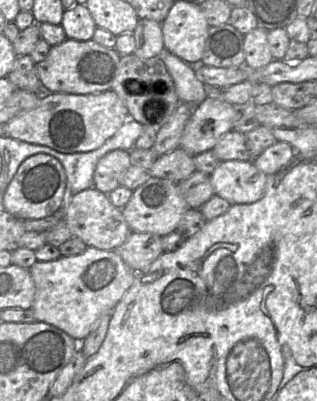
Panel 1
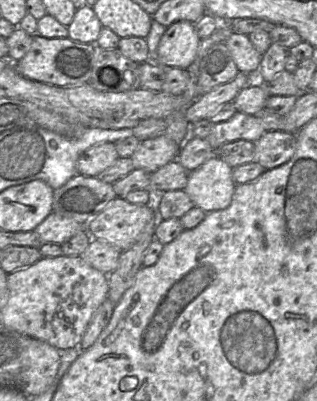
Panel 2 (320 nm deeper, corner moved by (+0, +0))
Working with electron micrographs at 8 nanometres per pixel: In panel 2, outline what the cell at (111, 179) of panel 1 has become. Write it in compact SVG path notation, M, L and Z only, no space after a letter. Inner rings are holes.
M99 143L83 151L77 160L77 173L97 177L119 158L114 143Z

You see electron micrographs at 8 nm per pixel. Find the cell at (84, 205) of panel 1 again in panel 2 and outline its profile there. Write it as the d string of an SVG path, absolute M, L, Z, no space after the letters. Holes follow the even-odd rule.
M51 212L34 229L43 243L57 244L64 243L82 230L86 230L86 225L56 212Z

